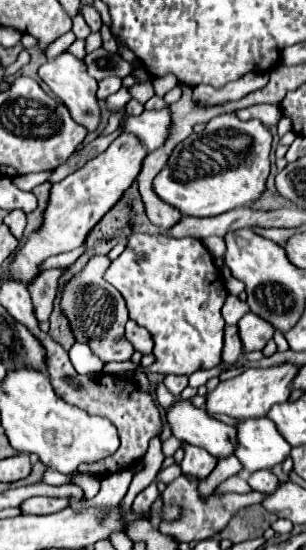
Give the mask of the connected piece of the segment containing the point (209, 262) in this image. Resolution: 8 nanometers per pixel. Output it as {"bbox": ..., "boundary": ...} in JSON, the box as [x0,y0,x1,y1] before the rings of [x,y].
{"bbox":[104,232,228,379],"boundary":[[[134,232],[132,238],[128,238],[128,244],[124,252],[110,262],[110,268],[106,270],[104,278],[124,296],[130,318],[148,328],[148,332],[154,338],[154,364],[147,368],[142,366],[134,371],[126,373],[114,373],[118,377],[132,379],[137,372],[160,372],[160,374],[186,374],[200,368],[214,368],[220,364],[222,354],[222,338],[224,338],[224,318],[220,314],[220,308],[224,306],[224,300],[228,296],[224,278],[220,270],[214,264],[212,254],[206,250],[206,246],[196,238],[170,238],[164,234],[138,234]]]}

